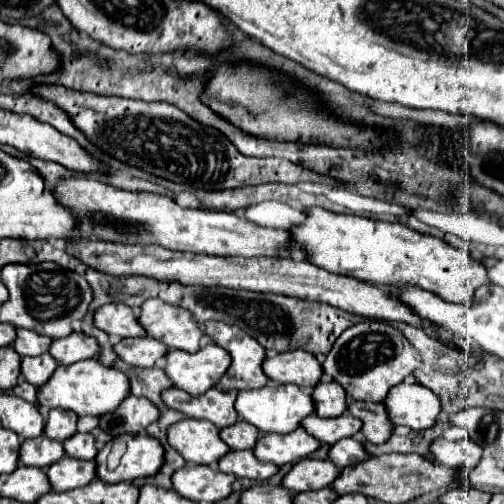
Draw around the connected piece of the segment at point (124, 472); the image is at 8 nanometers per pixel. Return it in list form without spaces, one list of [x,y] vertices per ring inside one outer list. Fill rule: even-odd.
[[[132,434],[126,436],[126,454],[122,456],[120,464],[116,470],[108,470],[106,468],[106,456],[110,454],[110,444],[108,442],[96,460],[96,478],[100,478],[106,484],[116,484],[116,482],[124,482],[124,480],[134,480],[134,478],[142,478],[142,476],[152,476],[160,470],[160,466],[164,464],[164,450],[160,446],[160,442],[148,434]]]

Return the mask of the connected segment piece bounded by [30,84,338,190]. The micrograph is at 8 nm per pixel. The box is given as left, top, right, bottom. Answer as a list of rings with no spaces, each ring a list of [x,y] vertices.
[[[36,84],[30,92],[66,110],[74,126],[78,126],[78,130],[86,134],[88,142],[100,148],[104,154],[110,154],[124,164],[138,166],[140,170],[170,182],[202,190],[240,188],[268,182],[314,182],[330,188],[338,186],[332,176],[320,176],[314,170],[306,170],[304,166],[286,162],[282,158],[246,158],[244,154],[238,154],[238,148],[222,132],[214,130],[212,126],[194,122],[194,118],[170,106],[168,102],[138,102],[132,98],[114,98],[94,92],[70,90],[58,84]]]

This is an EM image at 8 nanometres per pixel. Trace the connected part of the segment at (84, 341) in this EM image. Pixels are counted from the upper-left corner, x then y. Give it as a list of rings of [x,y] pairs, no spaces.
[[[74,330],[74,334],[66,338],[52,340],[48,352],[58,364],[74,364],[78,360],[94,358],[98,354],[98,344],[94,338],[82,334],[80,330]]]

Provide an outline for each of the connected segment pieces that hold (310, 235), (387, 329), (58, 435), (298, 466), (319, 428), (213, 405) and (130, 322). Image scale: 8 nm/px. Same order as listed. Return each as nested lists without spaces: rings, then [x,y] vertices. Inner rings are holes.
[[[316,206],[306,210],[304,214],[306,218],[300,224],[294,224],[290,228],[290,234],[292,234],[290,238],[294,246],[298,246],[306,254],[304,260],[324,270],[330,270],[334,274],[354,276],[358,280],[374,282],[378,286],[420,286],[424,290],[430,290],[442,296],[448,302],[470,302],[470,298],[474,296],[474,290],[480,284],[488,284],[486,268],[470,256],[468,248],[452,248],[434,236],[418,234],[398,222],[370,220],[370,218],[362,218],[356,214],[334,214],[334,212],[316,208]]]
[[[366,320],[350,326],[326,354],[322,362],[324,374],[344,386],[346,394],[354,400],[364,402],[382,402],[388,390],[400,384],[408,374],[420,366],[420,354],[416,348],[402,336],[400,330],[392,328],[386,322]]]
[[[50,410],[50,416],[44,426],[44,436],[64,442],[76,432],[76,420],[78,416],[74,412],[68,414],[68,410]]]
[[[304,458],[292,466],[292,470],[282,478],[282,486],[292,494],[306,490],[320,490],[332,484],[338,476],[338,468],[330,460]]]
[[[348,412],[338,418],[320,418],[320,416],[312,414],[310,418],[302,420],[302,428],[306,428],[306,432],[312,434],[314,438],[318,438],[322,444],[332,444],[340,438],[354,436],[360,430],[360,426],[362,426],[362,422]]]
[[[170,388],[162,392],[162,400],[166,402],[166,406],[186,414],[188,418],[210,420],[218,428],[232,426],[238,420],[238,414],[234,410],[236,390],[220,392],[216,388],[210,388],[206,394],[190,396],[184,390]]]
[[[110,302],[110,304],[100,306],[94,312],[94,324],[110,336],[120,336],[120,338],[146,336],[146,332],[142,330],[142,326],[136,320],[132,308],[126,304],[120,304],[120,302]]]

